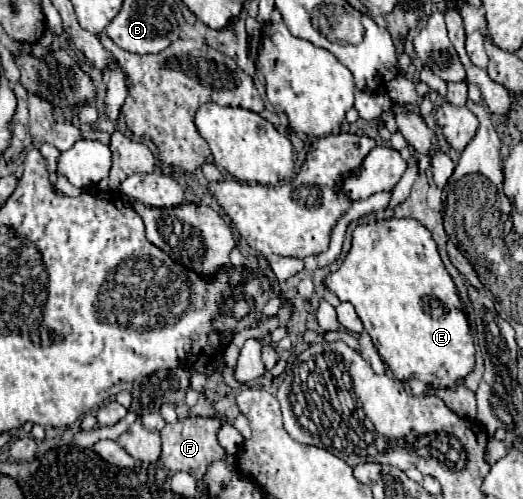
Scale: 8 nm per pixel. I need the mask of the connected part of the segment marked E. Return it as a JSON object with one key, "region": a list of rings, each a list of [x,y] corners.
{"region":[[[382,219],[358,225],[352,231],[352,247],[338,271],[324,277],[324,285],[340,299],[350,301],[372,337],[382,361],[400,381],[420,379],[426,385],[450,387],[464,379],[474,367],[474,341],[468,319],[460,307],[458,291],[448,275],[432,233],[416,219]]]}

